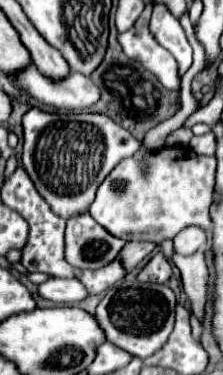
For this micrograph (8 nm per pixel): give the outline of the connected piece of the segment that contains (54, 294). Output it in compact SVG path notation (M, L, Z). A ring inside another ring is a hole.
M50 277L48 281L38 285L38 295L44 299L50 299L54 303L76 303L82 301L88 293L84 289L84 285L78 279L56 279Z

